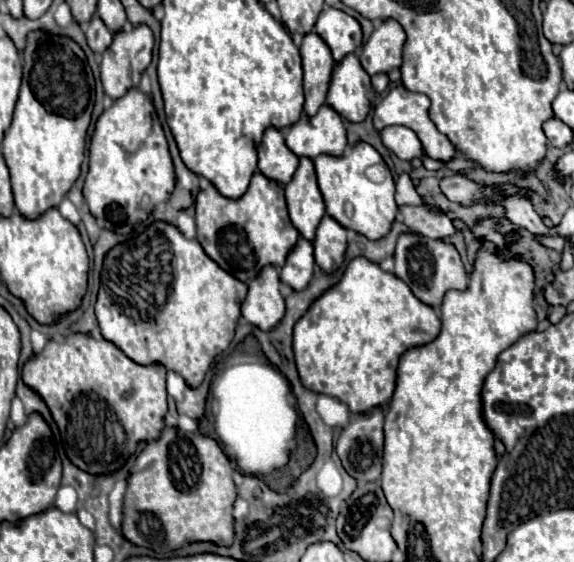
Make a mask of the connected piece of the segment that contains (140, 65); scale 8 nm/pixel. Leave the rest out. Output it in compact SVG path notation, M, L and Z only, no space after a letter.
M134 26L132 30L120 30L114 34L114 42L112 46L102 54L102 62L100 62L100 76L102 76L102 86L104 92L112 98L118 100L122 98L130 88L138 88L140 86L140 78L142 72L148 68L148 64L152 62L152 46L154 46L154 38L152 38L152 30L148 26Z

